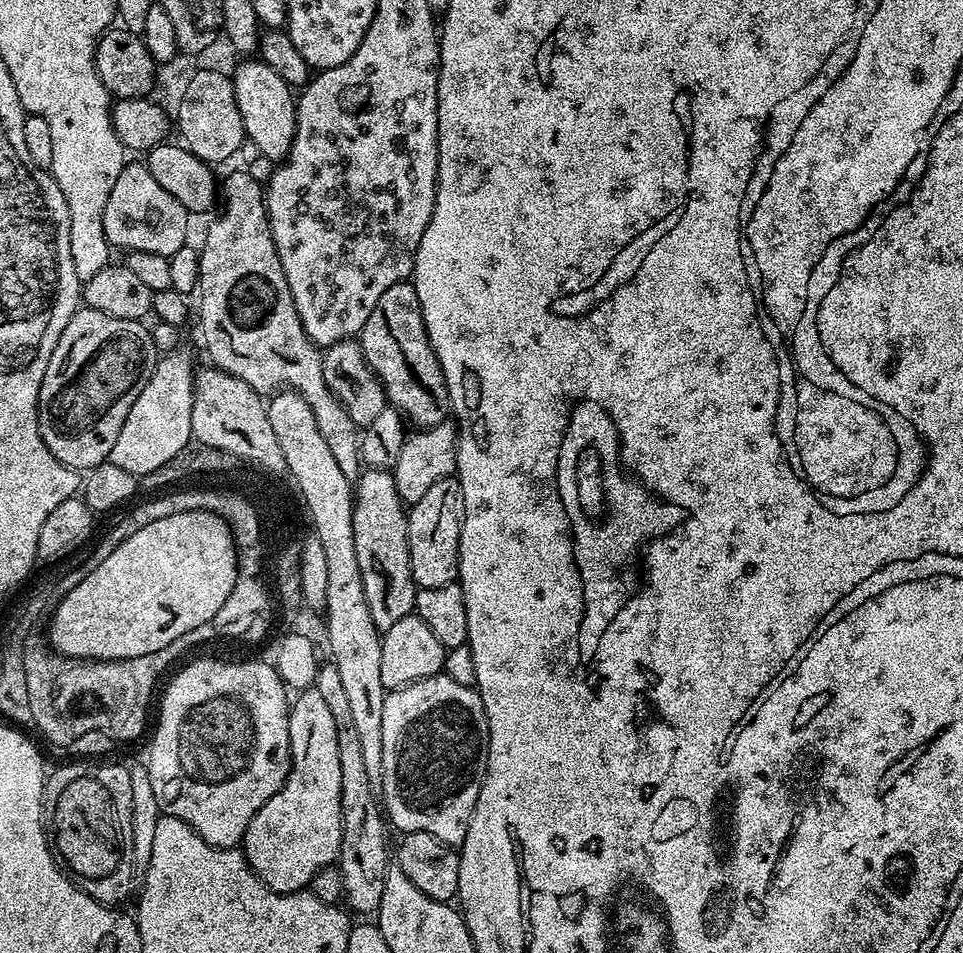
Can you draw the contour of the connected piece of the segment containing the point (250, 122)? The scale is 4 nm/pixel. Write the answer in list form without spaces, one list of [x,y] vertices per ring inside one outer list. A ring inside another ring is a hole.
[[[248,58],[231,73],[234,98],[242,114],[242,126],[247,139],[258,146],[261,157],[280,162],[288,155],[292,138],[296,133],[296,101],[293,89],[277,72],[270,70],[259,58]],[[293,92],[293,96],[292,96]]]

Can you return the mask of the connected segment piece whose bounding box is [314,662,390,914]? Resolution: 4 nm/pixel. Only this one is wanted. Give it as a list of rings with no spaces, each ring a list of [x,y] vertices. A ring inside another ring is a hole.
[[[325,662],[317,667],[314,687],[318,690],[318,694],[322,694],[326,707],[330,709],[330,714],[334,717],[337,730],[338,763],[342,766],[342,810],[348,812],[348,836],[346,836],[346,844],[342,844],[340,847],[338,857],[338,872],[346,872],[346,884],[348,884],[348,888],[342,893],[342,899],[349,904],[347,907],[353,913],[356,911],[372,914],[382,902],[382,890],[386,887],[386,874],[390,863],[390,856],[382,856],[382,854],[390,854],[390,850],[382,850],[382,842],[388,840],[387,833],[384,833],[386,822],[382,817],[381,807],[378,805],[377,793],[370,786],[370,778],[366,778],[366,765],[362,758],[362,746],[358,743],[358,734],[354,730],[350,701],[346,699],[346,690],[342,687],[342,678],[338,674],[335,664]]]

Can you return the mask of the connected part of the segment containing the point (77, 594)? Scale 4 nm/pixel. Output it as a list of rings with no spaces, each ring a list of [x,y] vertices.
[[[190,510],[158,518],[158,522],[142,526],[142,530],[134,530],[106,562],[91,567],[90,574],[51,609],[47,643],[61,656],[71,656],[74,660],[129,660],[154,654],[154,650],[170,646],[174,638],[182,638],[182,634],[210,622],[222,610],[222,602],[230,598],[230,590],[234,590],[238,553],[224,517],[211,511]]]

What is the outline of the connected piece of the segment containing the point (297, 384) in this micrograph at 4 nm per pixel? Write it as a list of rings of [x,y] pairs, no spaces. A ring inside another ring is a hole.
[[[251,171],[232,172],[222,180],[222,204],[224,209],[211,217],[212,225],[204,236],[204,248],[200,253],[200,336],[204,339],[204,348],[213,365],[223,372],[237,376],[247,386],[261,394],[272,394],[277,390],[291,390],[308,403],[316,419],[322,438],[326,438],[326,446],[330,446],[330,454],[334,454],[339,469],[348,481],[355,481],[359,475],[362,461],[360,459],[360,432],[357,424],[346,414],[340,399],[326,386],[326,378],[322,378],[321,349],[313,344],[306,334],[302,322],[298,318],[298,310],[294,306],[294,298],[290,294],[290,286],[286,282],[286,274],[282,274],[282,264],[278,262],[278,254],[274,240],[270,234],[268,215],[264,205],[265,185],[251,176]]]

